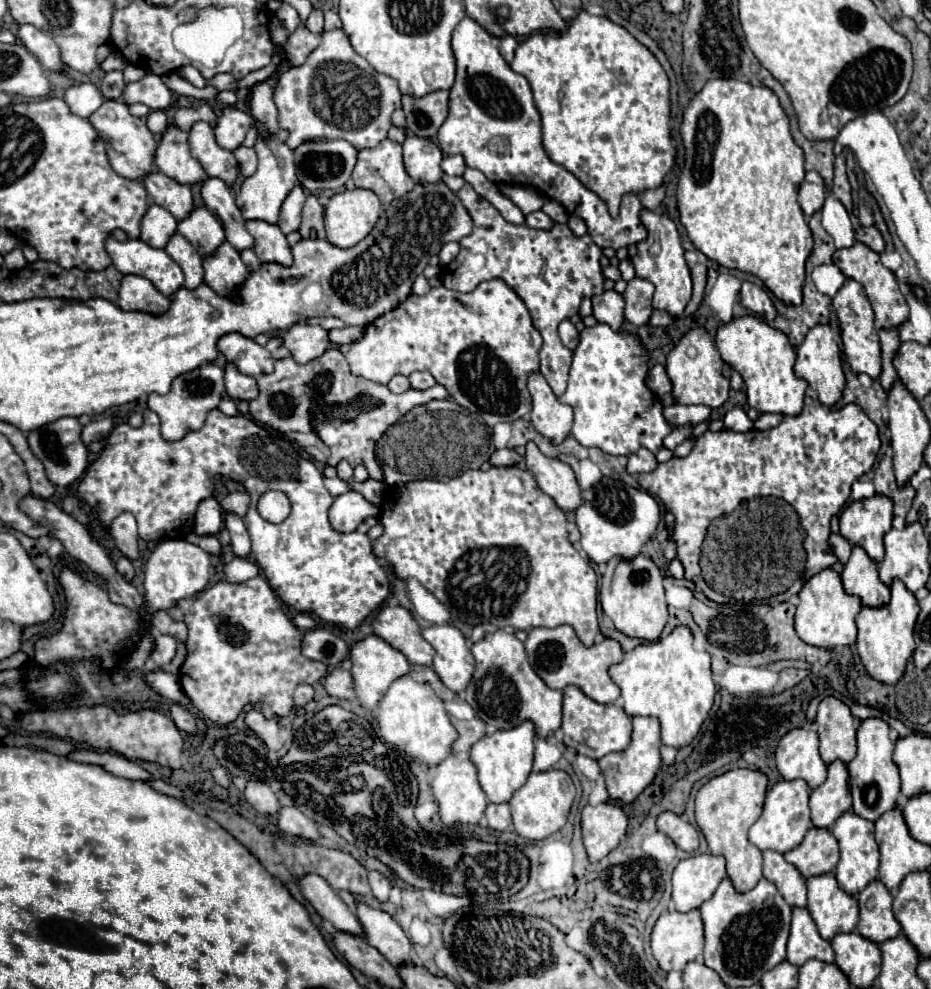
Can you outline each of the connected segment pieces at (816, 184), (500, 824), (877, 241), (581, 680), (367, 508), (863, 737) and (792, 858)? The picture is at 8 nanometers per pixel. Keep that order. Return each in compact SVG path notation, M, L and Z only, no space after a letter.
M815 170L807 172L807 176L801 184L801 190L799 190L799 204L801 204L803 214L811 216L813 212L817 212L825 202L825 194L827 194L825 182L819 176L819 172L815 172Z
M503 802L503 804L487 804L487 810L485 810L485 818L487 818L487 826L493 828L493 830L509 830L511 828L511 810L509 810L509 804Z
M863 226L863 228L859 228L857 234L855 234L855 240L867 244L871 250L875 250L879 254L885 250L885 240L883 240L881 232L875 226L867 226L867 228Z
M567 624L557 628L533 628L525 640L525 650L529 664L535 668L535 672L545 680L549 688L563 690L569 684L579 686L591 700L599 704L613 704L621 692L619 686L609 678L607 670L611 664L623 660L623 648L617 640L603 638L603 642L585 646L577 638L575 630Z
M349 490L343 496L337 496L331 510L329 522L337 532L353 532L365 518L377 518L381 506L371 504L359 492Z
M867 718L857 728L857 756L847 764L849 786L853 796L853 812L875 822L883 812L899 802L899 768L893 762L893 740L889 738L889 724L883 718Z
M811 826L803 842L791 852L785 852L785 860L795 864L805 878L831 872L839 862L837 838L827 828Z

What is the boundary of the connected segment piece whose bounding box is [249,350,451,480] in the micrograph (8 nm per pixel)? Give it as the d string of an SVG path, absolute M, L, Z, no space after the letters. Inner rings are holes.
M325 350L323 356L303 366L291 356L281 358L275 362L275 370L271 374L259 376L257 384L259 396L249 402L249 412L255 422L279 430L321 464L329 462L329 466L337 466L341 460L347 460L353 468L363 464L373 480L385 480L383 468L375 458L375 446L385 430L415 406L451 398L447 388L441 384L427 390L393 394L383 384L375 384L363 376L353 376L345 356L339 350ZM287 406L291 408L289 414Z

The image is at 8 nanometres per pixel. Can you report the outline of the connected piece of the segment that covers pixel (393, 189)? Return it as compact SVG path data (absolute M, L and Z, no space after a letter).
M389 138L375 148L359 150L353 180L355 186L373 190L383 204L407 194L415 186L403 168L401 144Z

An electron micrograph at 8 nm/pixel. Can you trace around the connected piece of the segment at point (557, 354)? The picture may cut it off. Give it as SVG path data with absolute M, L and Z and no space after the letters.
M465 184L459 190L459 198L471 212L473 232L459 242L459 256L445 266L441 276L443 286L457 292L471 292L483 280L505 280L525 302L535 328L543 336L543 346L539 350L539 370L553 388L555 396L561 396L567 388L573 352L563 346L557 334L557 326L559 322L579 312L579 304L583 298L603 294L605 276L599 264L603 250L587 234L581 238L573 236L566 224L555 222L550 230L536 230L525 224L511 224L499 214L497 208L493 208L485 198L481 198L471 184Z

